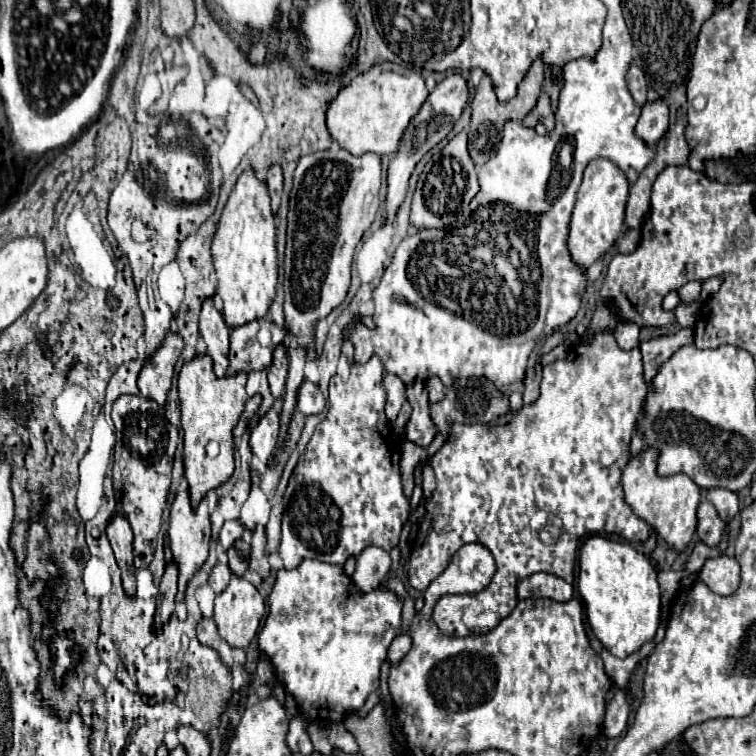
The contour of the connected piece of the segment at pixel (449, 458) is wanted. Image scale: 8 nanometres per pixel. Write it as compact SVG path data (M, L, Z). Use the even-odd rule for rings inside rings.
M595 333L587 343L575 343L565 359L553 361L543 367L541 395L533 405L523 405L521 411L505 417L507 423L473 423L453 425L451 437L435 453L431 465L437 477L437 489L427 501L427 515L419 523L417 537L409 557L409 583L425 591L427 585L445 571L453 553L465 543L483 543L497 561L497 573L487 589L477 595L447 595L433 609L433 621L451 637L483 635L495 629L517 605L517 583L533 573L547 571L567 583L573 583L575 551L581 537L591 533L617 535L625 541L647 541L651 527L639 519L623 501L621 473L629 461L629 443L635 433L635 423L643 407L647 383L643 377L643 361L639 347L629 351L619 349L613 333ZM545 509L557 513L563 521L557 543L543 545L533 537L529 521L535 511Z

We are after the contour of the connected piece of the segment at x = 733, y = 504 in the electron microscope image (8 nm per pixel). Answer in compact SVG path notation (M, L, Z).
M709 489L707 491L707 499L715 505L719 517L725 523L729 523L737 515L737 511L739 511L739 507L737 507L737 495L727 491L727 489Z

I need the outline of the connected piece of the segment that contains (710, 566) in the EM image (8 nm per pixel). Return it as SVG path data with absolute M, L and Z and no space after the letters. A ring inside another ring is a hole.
M719 555L703 565L703 569L699 571L699 579L717 595L733 595L741 581L739 563L735 561L735 557Z

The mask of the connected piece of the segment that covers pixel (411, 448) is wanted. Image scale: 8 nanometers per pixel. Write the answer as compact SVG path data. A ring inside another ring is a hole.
M407 441L403 445L403 453L401 453L401 477L403 477L403 492L406 497L410 497L413 493L413 471L419 465L419 461L423 459L425 449Z

